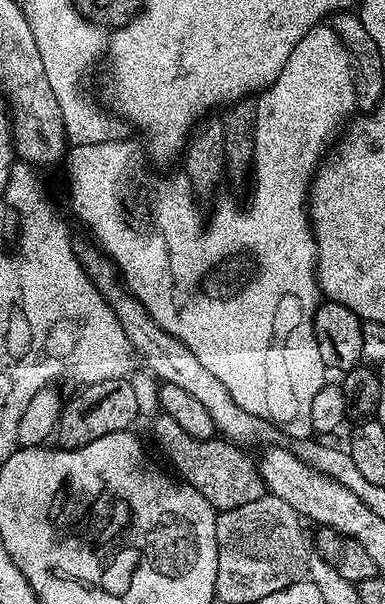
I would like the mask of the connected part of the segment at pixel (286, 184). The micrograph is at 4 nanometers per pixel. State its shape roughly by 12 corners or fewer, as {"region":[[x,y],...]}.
{"region":[[330,25],[255,105],[252,204],[124,220],[131,141],[66,155],[132,298],[246,413],[313,434],[306,200],[357,110]]}

